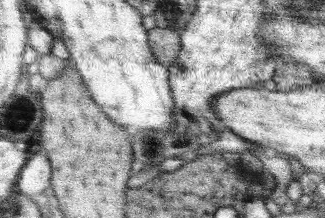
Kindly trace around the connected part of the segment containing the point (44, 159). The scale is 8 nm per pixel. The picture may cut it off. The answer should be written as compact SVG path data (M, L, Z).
M33 152L28 165L23 169L19 189L22 196L37 200L49 188L53 187L54 165L49 152Z

